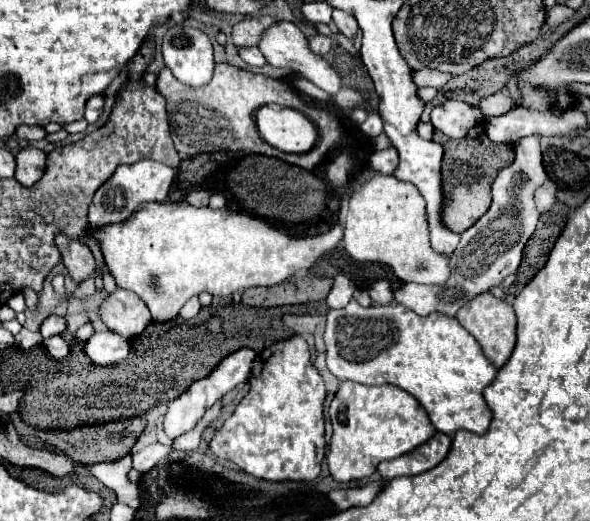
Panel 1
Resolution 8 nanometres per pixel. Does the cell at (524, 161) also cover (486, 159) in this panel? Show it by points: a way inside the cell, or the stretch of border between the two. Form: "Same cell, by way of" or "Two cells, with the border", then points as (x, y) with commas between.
Two cells, with the border (460, 234), (467, 231), (469, 227), (472, 227), (491, 207), (493, 183), (497, 175), (514, 161), (514, 144)

